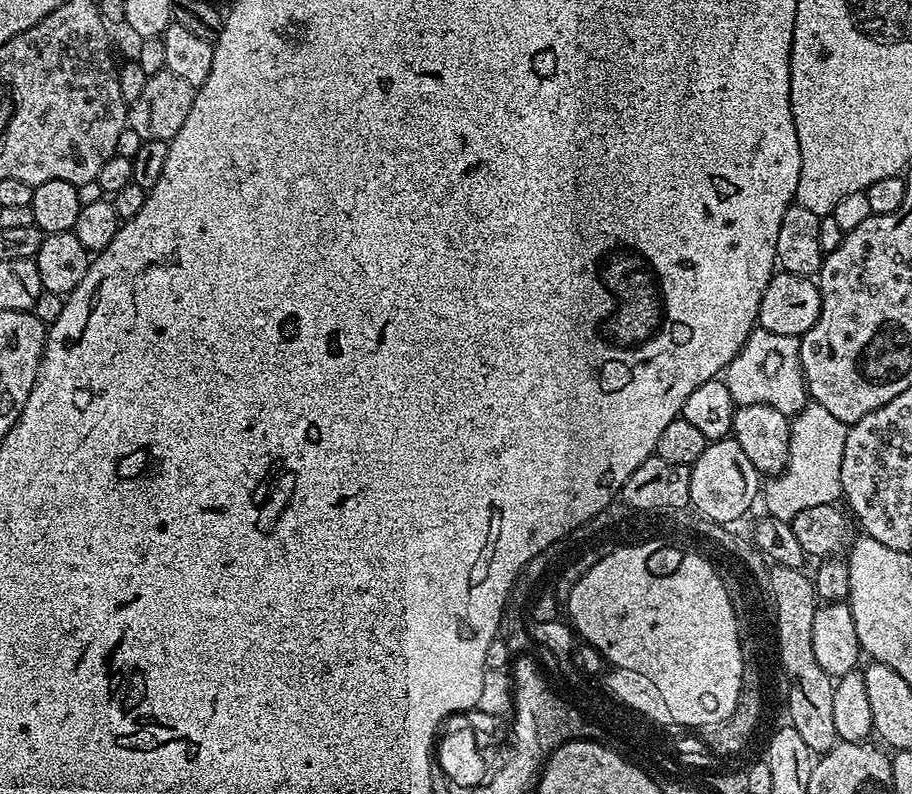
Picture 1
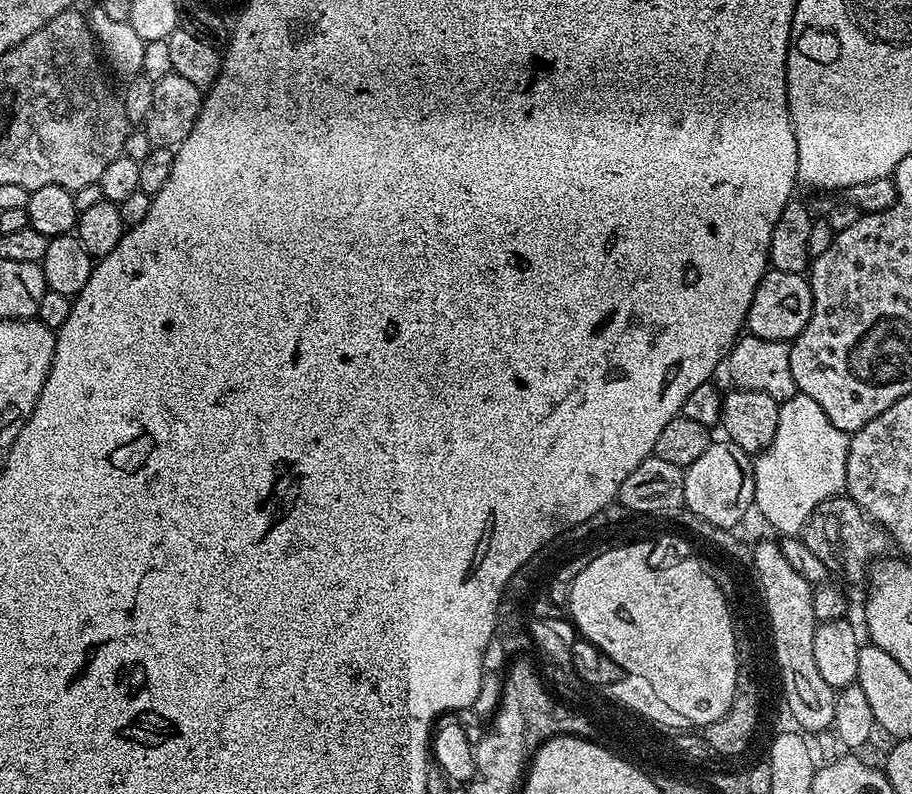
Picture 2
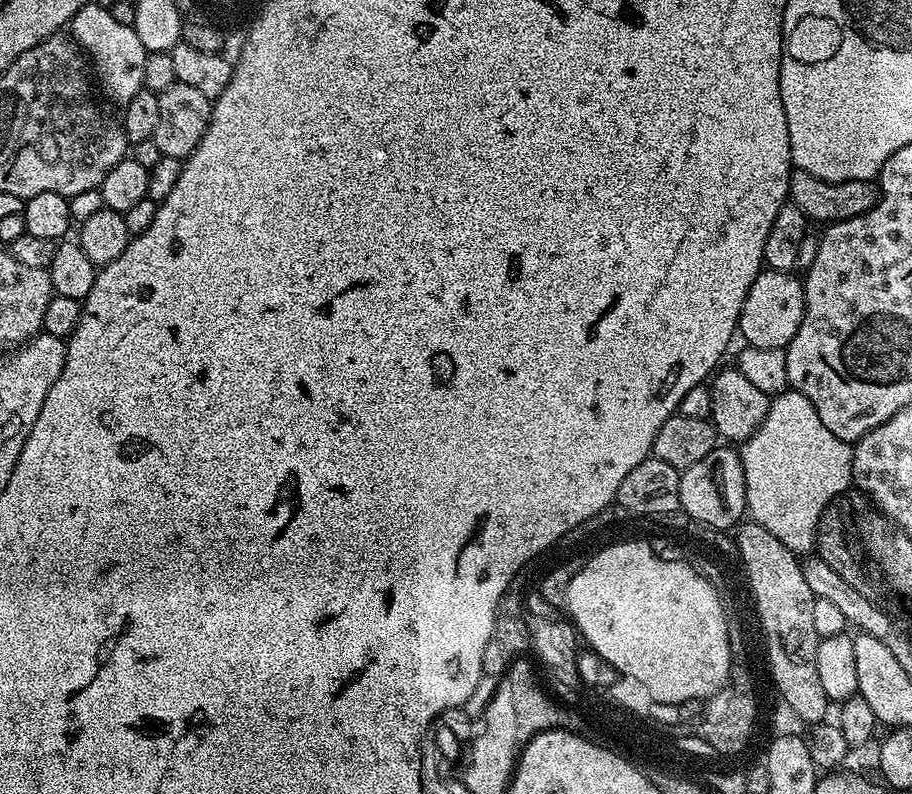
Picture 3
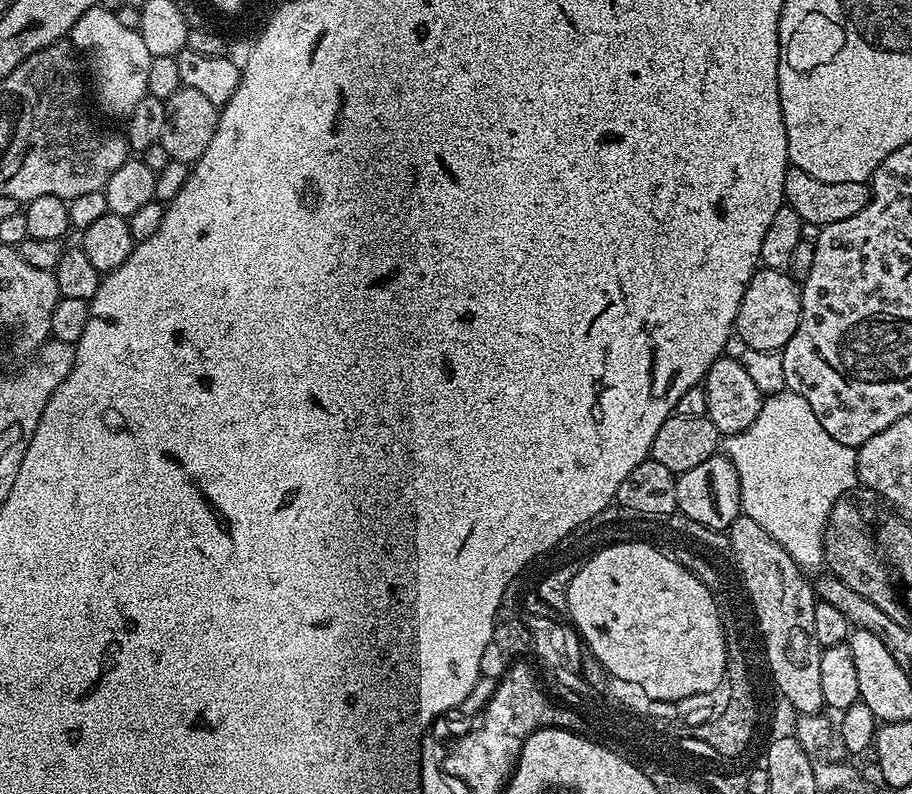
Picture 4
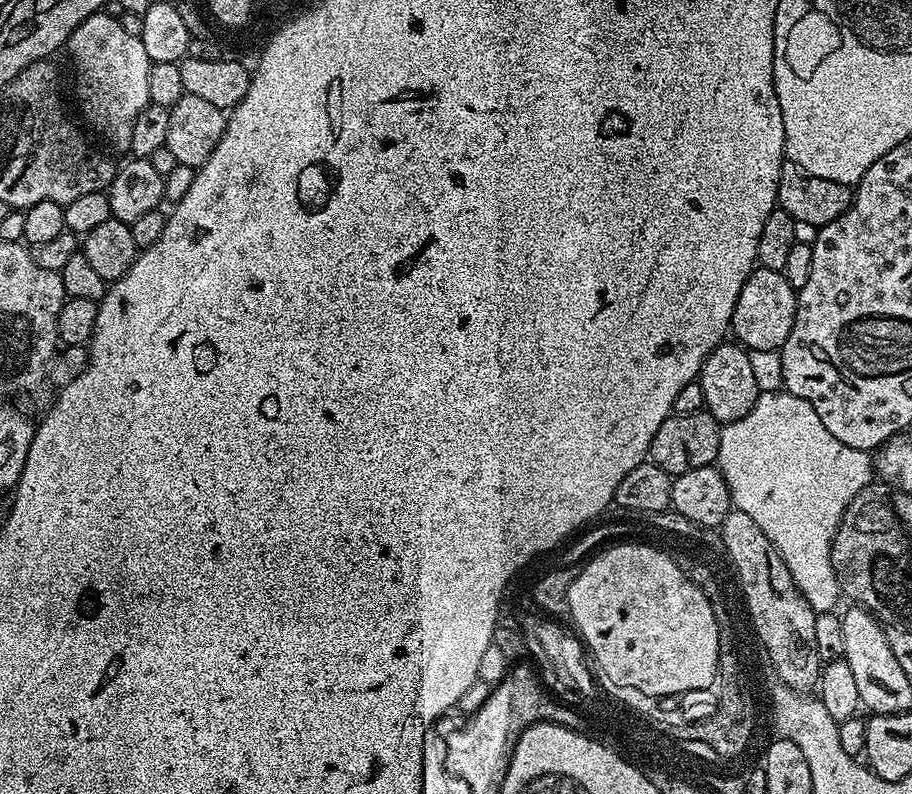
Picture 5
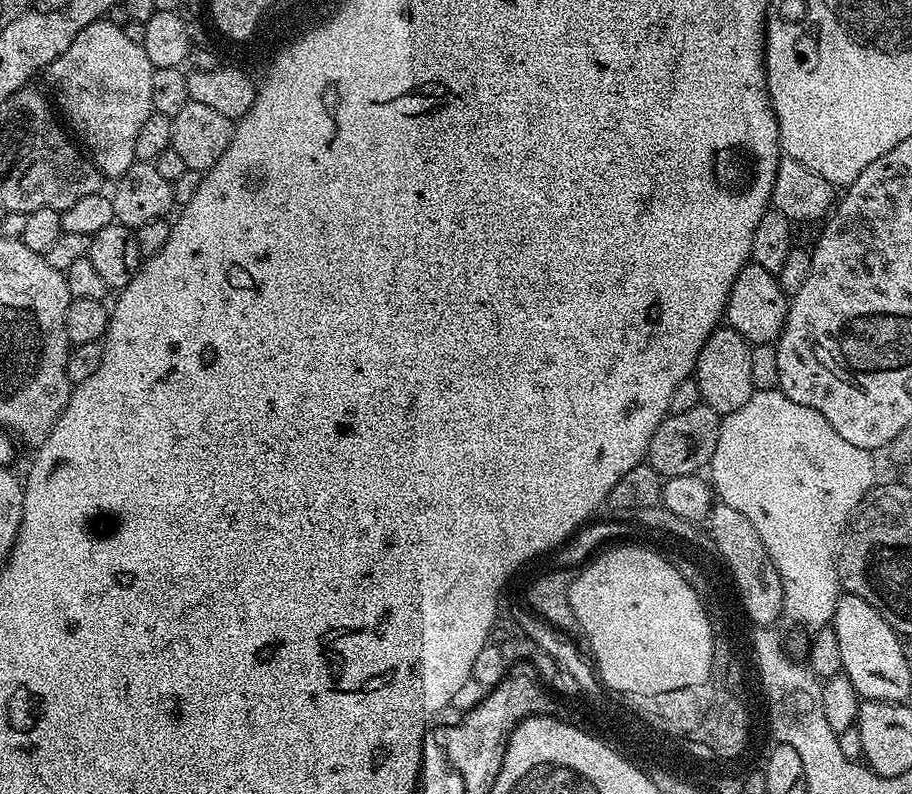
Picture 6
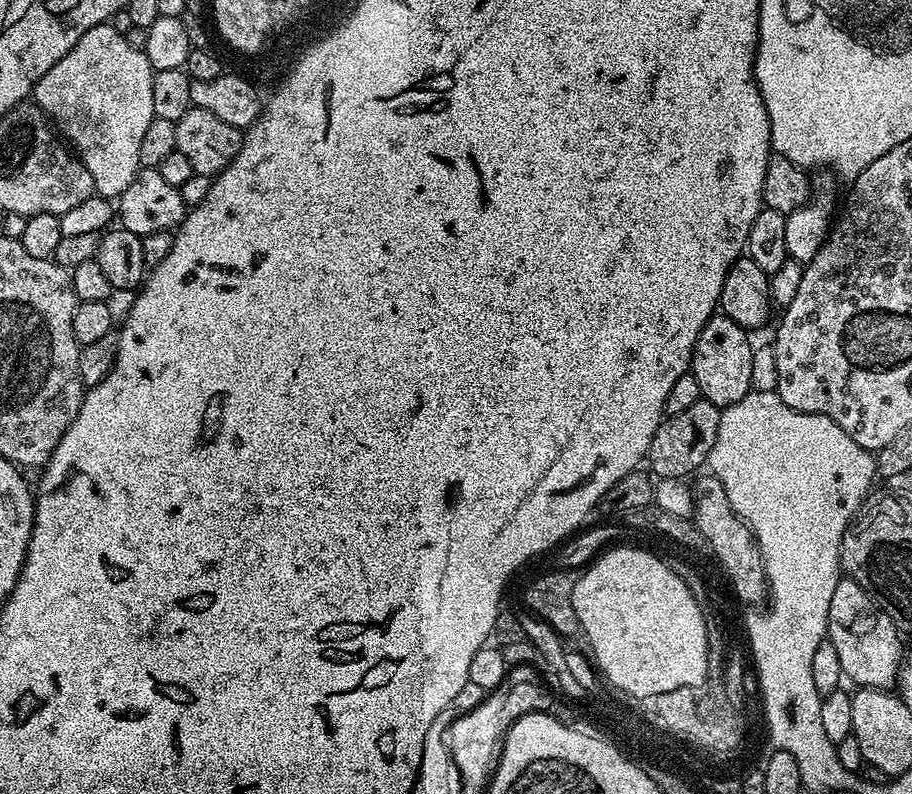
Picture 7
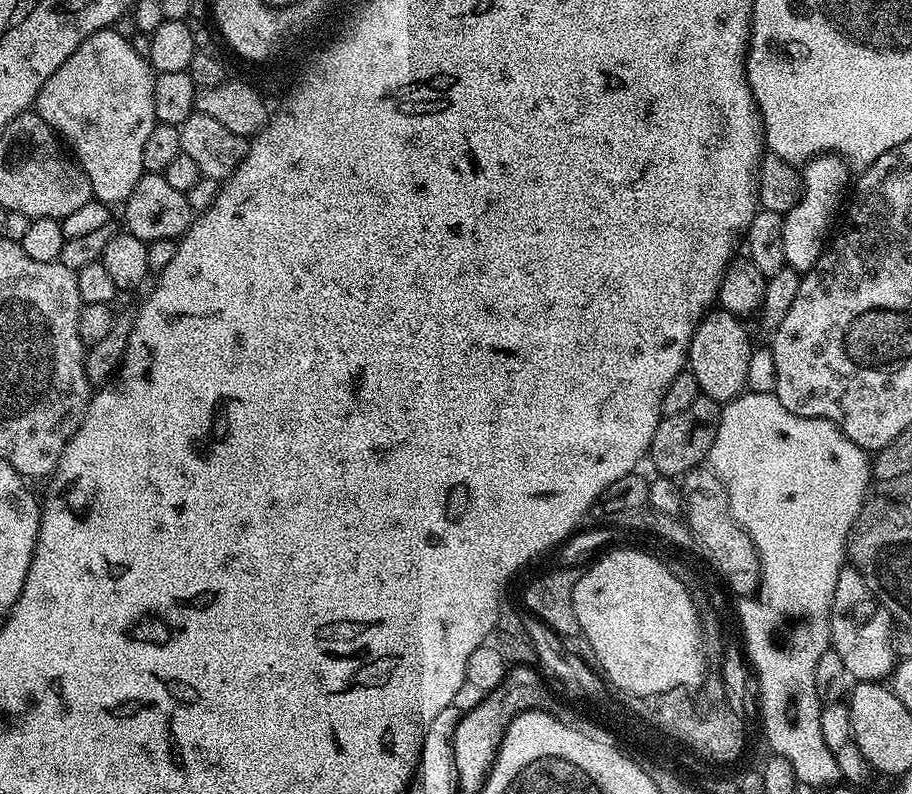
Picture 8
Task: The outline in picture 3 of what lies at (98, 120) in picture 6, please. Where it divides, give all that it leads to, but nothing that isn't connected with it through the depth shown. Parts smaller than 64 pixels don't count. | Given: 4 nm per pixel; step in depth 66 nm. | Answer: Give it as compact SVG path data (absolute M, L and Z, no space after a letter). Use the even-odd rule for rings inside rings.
M93 2L82 6L78 14L74 14L70 25L70 35L86 53L91 67L100 75L100 84L119 102L127 102L144 87L146 74L146 58L148 52L138 39L138 34L130 26L122 26L117 22L112 9L102 9Z

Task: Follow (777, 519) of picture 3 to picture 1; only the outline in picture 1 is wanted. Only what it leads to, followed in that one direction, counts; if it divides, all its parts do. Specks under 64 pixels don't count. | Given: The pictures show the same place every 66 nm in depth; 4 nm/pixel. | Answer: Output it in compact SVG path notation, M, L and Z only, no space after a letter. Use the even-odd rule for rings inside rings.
M809 402L805 404L804 409L791 421L790 427L792 433L790 434L790 446L788 447L788 465L784 471L779 473L775 478L769 479L762 488L762 504L766 507L767 515L776 516L779 520L791 522L791 520L798 515L802 510L806 510L810 506L818 506L819 504L836 504L841 499L842 493L840 490L840 475L842 474L842 450L846 450L846 434L849 430L849 425L843 424L838 418L834 418L834 414L830 414L830 410L826 410L826 406Z

